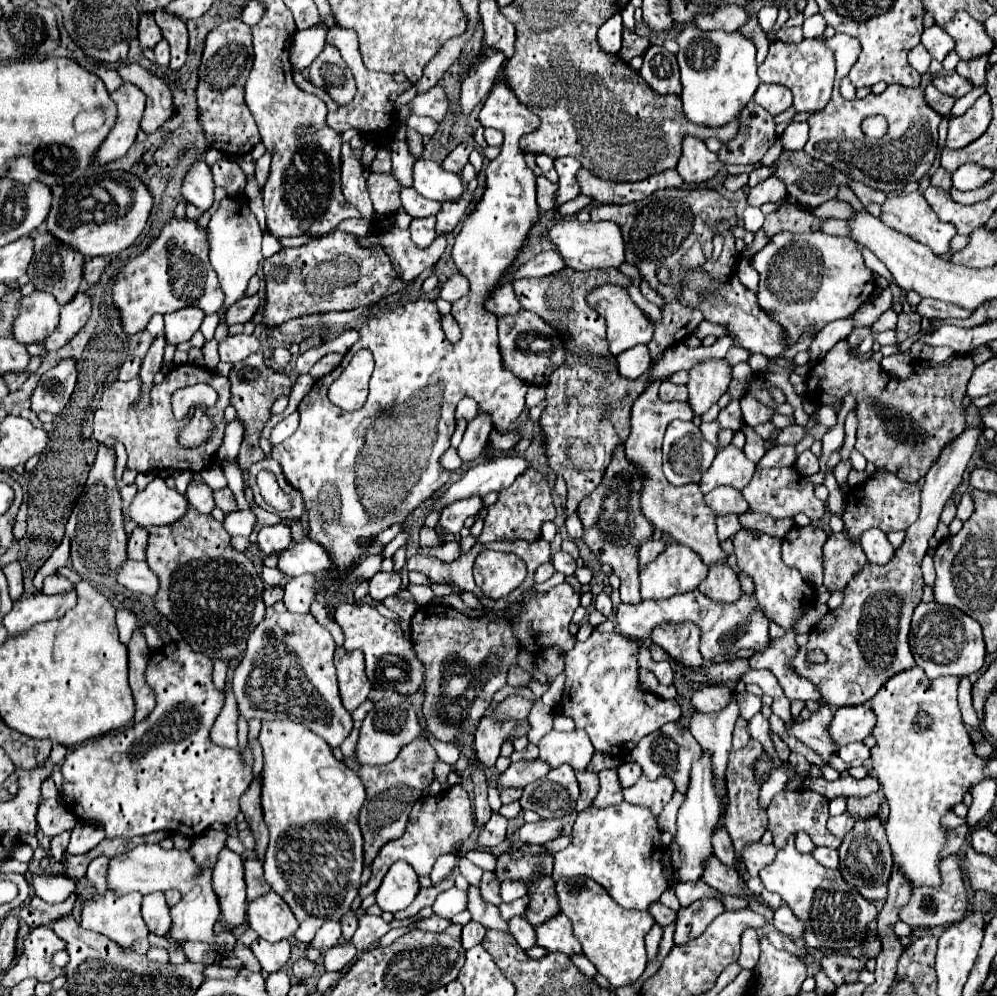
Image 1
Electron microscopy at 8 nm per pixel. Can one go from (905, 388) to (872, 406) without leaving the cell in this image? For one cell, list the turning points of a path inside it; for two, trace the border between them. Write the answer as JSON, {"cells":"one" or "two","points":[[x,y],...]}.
{"cells":"one","points":[[888,396]]}

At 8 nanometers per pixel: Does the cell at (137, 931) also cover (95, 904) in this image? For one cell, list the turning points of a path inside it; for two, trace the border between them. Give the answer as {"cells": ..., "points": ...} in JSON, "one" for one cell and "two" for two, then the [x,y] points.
{"cells":"one","points":[[117,922]]}

